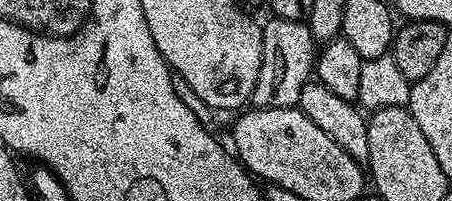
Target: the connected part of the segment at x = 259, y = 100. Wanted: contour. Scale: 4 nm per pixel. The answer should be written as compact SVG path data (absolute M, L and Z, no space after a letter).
M270 17L262 25L263 60L259 64L259 80L255 80L252 105L257 108L287 108L301 101L303 88L315 70L313 33L305 22Z

